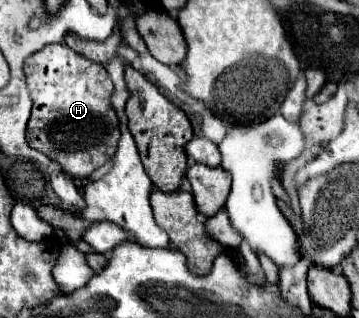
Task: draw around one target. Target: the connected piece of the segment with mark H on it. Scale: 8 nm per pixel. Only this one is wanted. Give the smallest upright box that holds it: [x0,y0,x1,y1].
[23,45,119,179]

